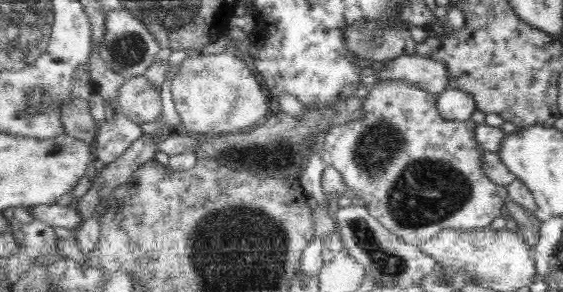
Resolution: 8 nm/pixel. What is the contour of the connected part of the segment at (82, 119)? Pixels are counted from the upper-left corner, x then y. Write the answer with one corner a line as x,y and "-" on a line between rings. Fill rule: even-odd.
74,99
60,104
65,132
74,138
83,139
88,147
94,147
100,122
90,114
89,99

